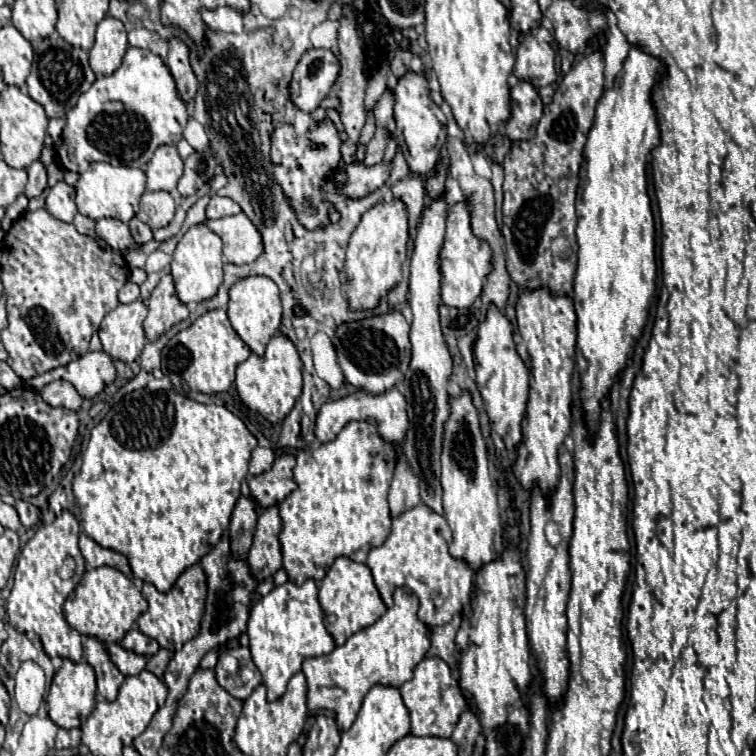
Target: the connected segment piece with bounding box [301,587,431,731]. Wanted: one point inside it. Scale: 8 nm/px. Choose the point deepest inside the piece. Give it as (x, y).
(382, 654)

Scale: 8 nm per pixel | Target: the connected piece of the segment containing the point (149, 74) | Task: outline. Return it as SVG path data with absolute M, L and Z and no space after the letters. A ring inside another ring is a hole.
M129 47L123 57L123 65L109 77L97 77L91 89L85 91L79 97L77 105L67 113L57 159L67 171L75 173L83 173L93 161L107 161L111 165L129 165L145 169L157 147L175 145L181 141L187 119L189 115L185 103L179 99L173 75L169 73L161 57L153 55L149 49Z

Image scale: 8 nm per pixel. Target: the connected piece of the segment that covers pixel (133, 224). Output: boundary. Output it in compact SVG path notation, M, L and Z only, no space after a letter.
M133 217L133 219L129 221L129 229L131 229L131 235L133 235L135 243L147 243L147 241L153 239L151 229L149 229L139 217Z

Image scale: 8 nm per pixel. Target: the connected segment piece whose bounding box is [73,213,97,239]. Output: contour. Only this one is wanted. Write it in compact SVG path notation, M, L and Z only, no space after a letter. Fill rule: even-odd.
M77 213L73 225L75 225L75 229L77 229L79 233L83 233L83 235L91 235L91 237L97 239L97 235L95 235L95 221L93 221L93 219L89 219L89 217Z

